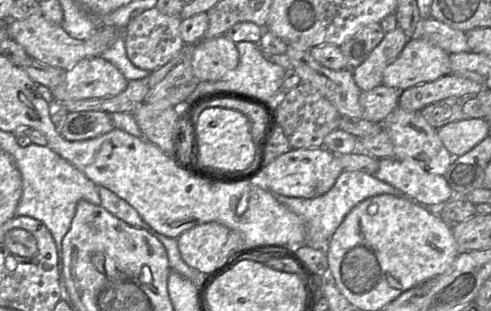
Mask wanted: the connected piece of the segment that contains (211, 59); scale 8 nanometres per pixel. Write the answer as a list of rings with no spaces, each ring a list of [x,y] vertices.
[[[223,34],[197,42],[191,64],[199,81],[215,82],[234,71],[238,63],[236,43]]]

